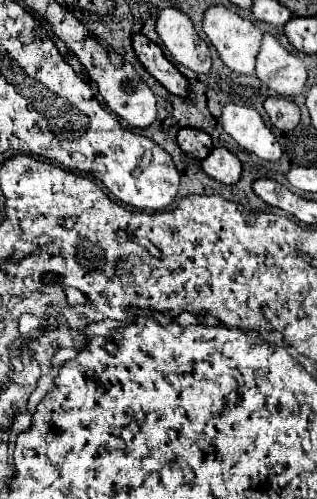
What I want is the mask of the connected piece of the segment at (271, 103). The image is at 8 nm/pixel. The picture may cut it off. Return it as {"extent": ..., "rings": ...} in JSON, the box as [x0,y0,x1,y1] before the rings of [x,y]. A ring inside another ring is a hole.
{"extent":[263,97,299,131],"rings":[[[269,97],[265,103],[263,103],[267,115],[269,115],[269,121],[271,125],[275,125],[277,129],[281,131],[291,131],[297,127],[299,123],[299,107],[287,99],[287,97]]]}

